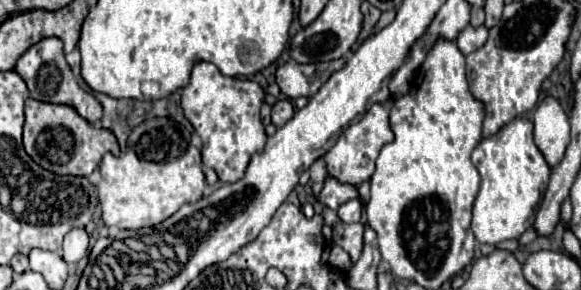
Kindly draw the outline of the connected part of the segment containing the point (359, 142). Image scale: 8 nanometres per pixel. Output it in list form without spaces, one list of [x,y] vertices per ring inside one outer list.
[[[391,100],[383,103],[373,104],[367,114],[353,126],[349,126],[335,146],[325,154],[327,160],[327,170],[331,176],[339,178],[339,182],[351,182],[351,184],[361,184],[363,180],[369,180],[373,170],[375,170],[375,160],[379,156],[379,150],[383,144],[391,142],[393,134],[389,125],[389,114],[391,110]]]

